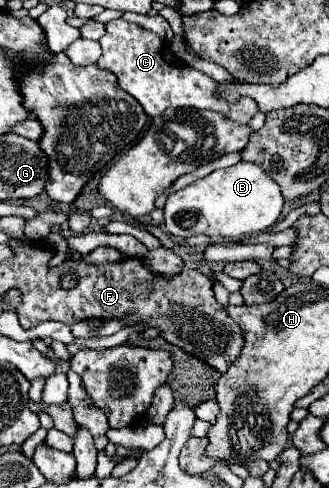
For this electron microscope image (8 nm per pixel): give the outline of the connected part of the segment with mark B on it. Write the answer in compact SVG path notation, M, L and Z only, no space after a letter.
M240 161L172 193L164 205L164 225L170 235L182 239L194 235L240 239L268 231L278 221L282 207L284 197L278 183L256 163Z

